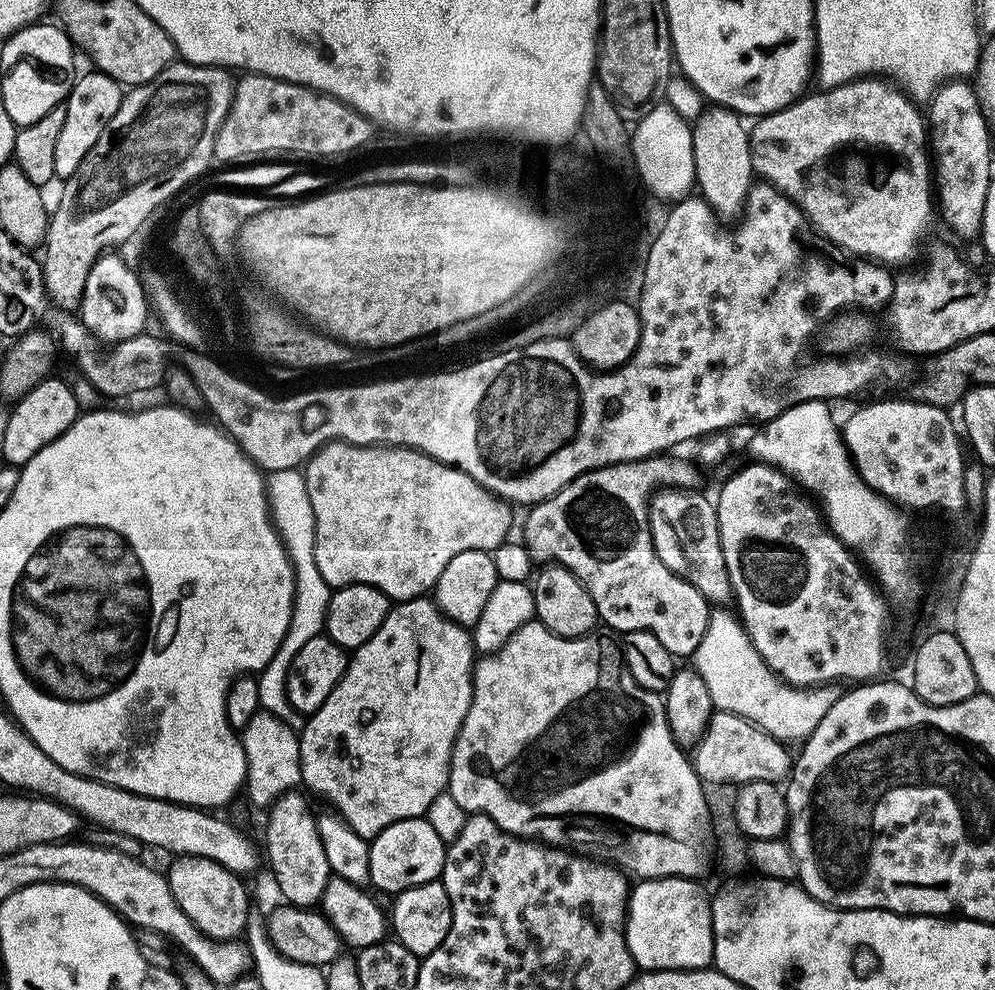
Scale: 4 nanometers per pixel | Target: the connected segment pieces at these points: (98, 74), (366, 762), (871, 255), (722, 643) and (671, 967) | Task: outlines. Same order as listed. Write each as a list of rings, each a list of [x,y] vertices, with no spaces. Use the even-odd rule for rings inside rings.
[[[93,70],[93,72],[86,73],[85,76],[84,73],[77,75],[66,101],[66,122],[62,125],[58,147],[54,150],[54,170],[61,181],[70,179],[78,170],[78,166],[82,166],[82,162],[90,154],[94,142],[98,142],[98,138],[102,138],[102,130],[106,130],[110,118],[114,118],[114,114],[118,114],[118,106],[124,100],[124,93],[125,89],[120,83],[107,76],[105,72]]]
[[[427,595],[415,596],[413,600],[401,600],[393,603],[388,609],[388,617],[378,626],[378,630],[360,648],[351,653],[348,668],[344,677],[330,690],[330,698],[322,702],[319,710],[305,719],[300,737],[300,775],[303,783],[308,783],[309,793],[317,792],[326,796],[345,821],[359,834],[362,839],[371,841],[386,826],[394,826],[394,822],[409,820],[415,816],[423,817],[428,807],[439,796],[445,795],[449,787],[449,776],[452,770],[452,751],[472,705],[472,685],[474,683],[474,640],[469,629],[446,618],[440,605]]]
[[[861,78],[851,80],[849,84],[843,84],[837,88],[816,90],[813,96],[805,94],[800,99],[795,100],[794,103],[787,104],[782,110],[759,117],[751,125],[748,141],[752,151],[752,167],[755,175],[763,178],[772,187],[784,193],[785,196],[794,198],[796,203],[800,205],[800,211],[808,219],[809,225],[829,245],[835,246],[837,249],[845,248],[845,250],[840,250],[845,253],[853,252],[856,258],[867,258],[869,261],[879,262],[884,266],[893,266],[892,264],[900,264],[903,260],[908,260],[915,254],[916,247],[919,246],[920,239],[923,238],[924,231],[927,230],[928,223],[932,220],[934,168],[930,163],[930,132],[926,127],[925,117],[911,104],[913,101],[895,83],[892,83],[892,85],[887,84],[887,82],[892,83],[884,78]]]
[[[733,616],[709,617],[708,632],[703,636],[699,648],[692,655],[692,662],[706,682],[708,691],[710,691],[711,702],[717,711],[733,713],[752,724],[756,724],[765,734],[779,740],[785,746],[803,745],[814,734],[818,722],[830,712],[830,707],[841,696],[841,691],[835,685],[816,686],[812,689],[798,688],[795,685],[785,683],[771,667],[761,658],[760,652],[753,646],[752,640],[745,631],[743,623],[737,621]]]
[[[664,876],[661,880],[640,880],[639,883],[631,889],[628,897],[628,906],[626,909],[626,923],[624,926],[624,937],[628,943],[630,954],[634,958],[637,969],[650,972],[694,972],[704,970],[712,964],[712,955],[714,954],[714,930],[712,929],[712,902],[709,893],[704,893],[696,885],[697,881],[692,878],[682,876]]]

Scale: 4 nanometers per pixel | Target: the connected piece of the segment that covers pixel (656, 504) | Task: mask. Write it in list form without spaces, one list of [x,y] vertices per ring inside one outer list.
[[[664,486],[651,497],[652,545],[660,561],[674,574],[693,584],[705,600],[713,605],[724,604],[727,600],[729,603],[733,599],[732,583],[722,554],[716,506],[711,499],[694,491],[691,487]]]

